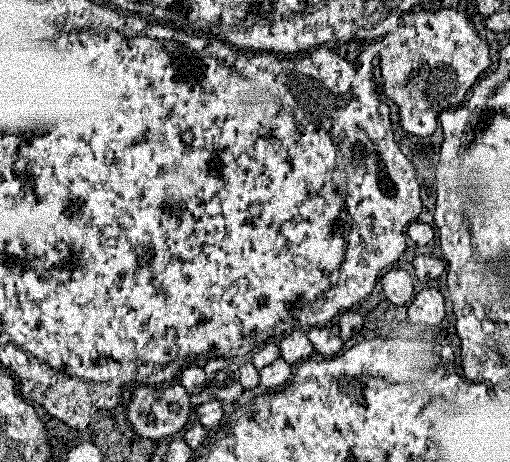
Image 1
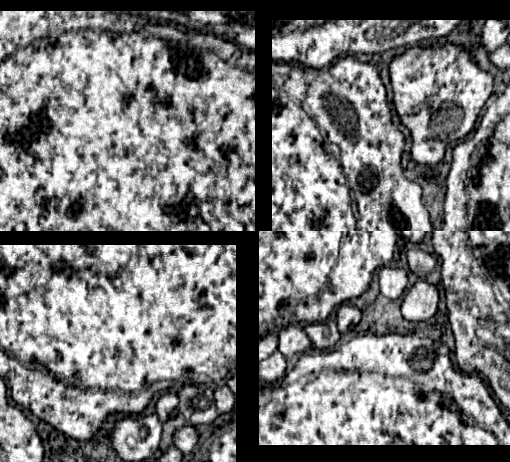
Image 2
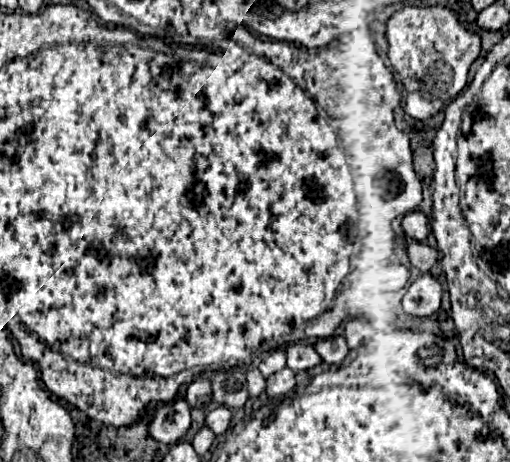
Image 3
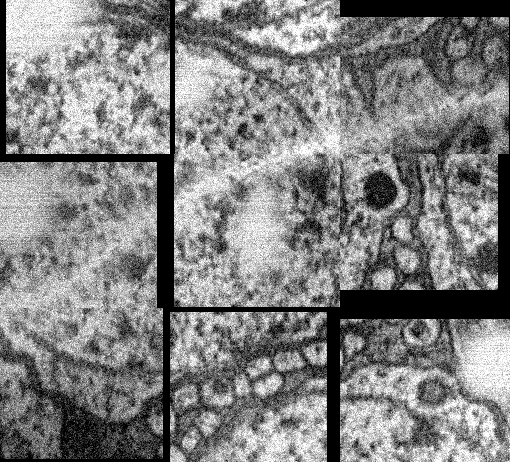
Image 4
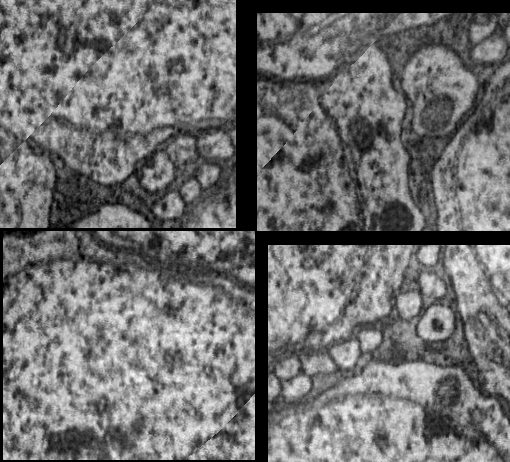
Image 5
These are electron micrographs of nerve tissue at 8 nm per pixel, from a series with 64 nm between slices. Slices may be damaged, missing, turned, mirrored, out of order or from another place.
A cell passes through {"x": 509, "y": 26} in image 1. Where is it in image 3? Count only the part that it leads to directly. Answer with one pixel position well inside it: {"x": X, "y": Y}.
{"x": 494, "y": 19}

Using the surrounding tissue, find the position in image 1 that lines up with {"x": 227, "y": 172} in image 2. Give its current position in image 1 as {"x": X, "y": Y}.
{"x": 221, "y": 173}

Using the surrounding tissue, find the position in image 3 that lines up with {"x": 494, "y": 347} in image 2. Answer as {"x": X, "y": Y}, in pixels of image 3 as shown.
{"x": 499, "y": 341}

